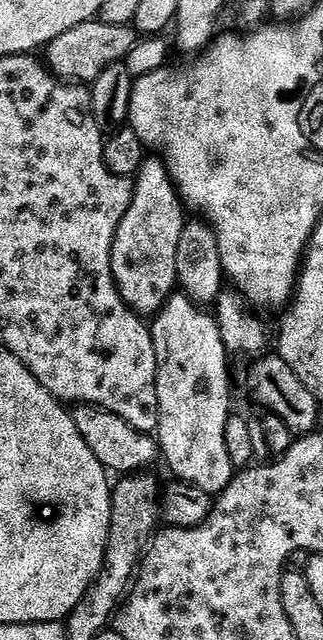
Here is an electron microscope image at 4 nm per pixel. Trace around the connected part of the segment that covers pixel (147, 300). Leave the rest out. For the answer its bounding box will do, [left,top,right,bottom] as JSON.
[111,163,182,319]

